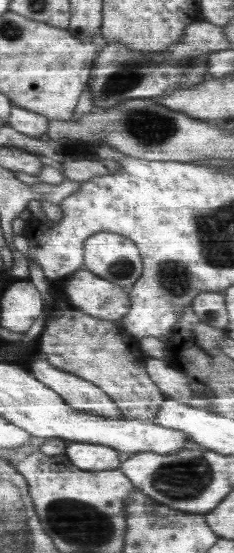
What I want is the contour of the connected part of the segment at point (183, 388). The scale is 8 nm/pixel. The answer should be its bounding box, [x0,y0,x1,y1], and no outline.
[145,357,198,405]

